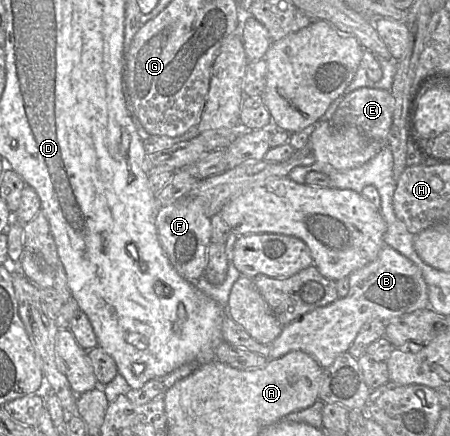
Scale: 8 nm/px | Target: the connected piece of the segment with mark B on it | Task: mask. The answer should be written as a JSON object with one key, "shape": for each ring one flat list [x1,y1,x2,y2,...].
{"shape":[[384,245,372,262,353,271,347,278,347,296,317,308,283,327,271,344,268,360,280,358,291,351,303,351,326,369,339,354,348,351,368,320,390,321,428,306,428,290,421,270,392,247]]}

